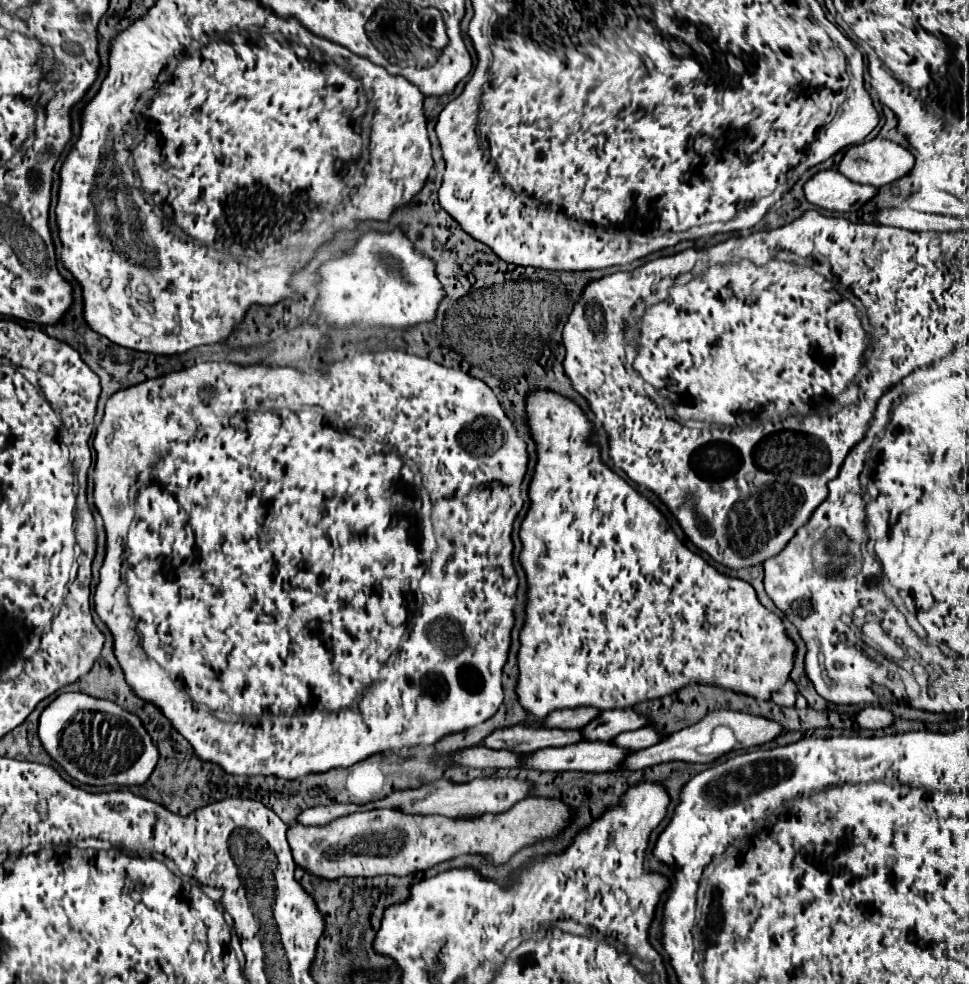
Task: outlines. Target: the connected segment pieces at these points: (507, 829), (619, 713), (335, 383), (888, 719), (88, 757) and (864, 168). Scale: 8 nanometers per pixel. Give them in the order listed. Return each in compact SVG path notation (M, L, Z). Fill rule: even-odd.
M530 796L516 802L502 814L472 820L412 816L396 810L356 812L334 820L328 826L294 824L288 828L288 842L298 866L308 868L316 876L324 876L328 880L340 876L408 876L416 870L428 870L432 864L456 858L460 854L488 854L494 864L502 864L536 838L554 836L568 824L568 820L570 812L564 804L552 804L552 800Z
M632 708L628 710L606 710L600 712L594 720L590 720L584 728L580 728L580 734L584 740L594 742L610 742L614 736L618 736L624 730L638 730L644 726L644 716L636 714Z
M386 350L386 352L372 352L372 354L354 354L354 356L350 356L350 358L344 358L344 360L342 360L342 362L334 362L334 364L332 364L332 366L328 366L328 368L320 368L320 370L314 370L314 372L310 372L310 374L304 374L304 372L298 372L298 370L294 370L294 368L288 368L288 366L284 366L284 368L274 368L274 366L268 366L268 368L266 368L266 366L258 366L258 364L256 364L256 366L246 366L246 368L244 368L244 366L236 366L236 364L222 364L222 362L206 362L206 364L198 364L198 366L192 366L192 368L188 368L188 370L180 370L180 372L170 372L170 374L166 374L166 376L160 376L160 378L152 378L152 380L146 380L146 382L142 382L142 384L136 384L136 386L132 386L132 388L124 388L124 390L120 390L120 392L116 392L116 394L112 394L112 396L110 396L110 398L108 398L108 402L106 402L106 410L104 410L104 418L102 418L102 424L100 424L100 426L98 426L98 430L96 430L96 436L94 436L94 450L96 450L96 466L94 466L94 504L96 504L96 508L98 508L98 510L100 510L100 514L102 514L102 518L104 518L104 526L106 526L106 538L108 538L108 546L106 546L106 558L104 558L104 561L103 561L103 565L102 565L102 567L101 567L101 569L100 569L100 580L99 580L99 582L98 582L98 588L96 588L96 590L95 590L95 593L94 593L94 609L95 609L95 611L96 611L96 613L97 613L97 614L98 614L98 616L99 616L99 617L100 617L100 618L102 618L102 620L104 620L104 622L106 622L106 624L108 624L108 628L110 628L110 632L112 632L112 634L114 634L114 642L116 642L116 658L118 658L118 664L120 664L120 666L126 666L126 672L124 672L124 676L126 676L126 682L128 682L128 684L130 684L130 686L132 686L132 688L134 688L134 692L136 692L136 694L138 694L138 696L140 696L140 698L142 698L142 700L148 700L148 702L152 702L152 704L156 704L156 706L158 706L158 708L160 708L160 710L162 710L162 712L164 712L164 716L166 716L166 718L170 718L170 722L172 722L172 724L174 724L174 728L176 728L176 730L180 730L180 734L182 734L182 736L186 736L186 740L190 740L190 744L192 744L192 748L194 748L194 752L196 752L196 754L198 754L198 756L200 756L200 758L202 758L202 760L206 760L206 762L214 762L214 764L220 764L220 766L222 766L222 768L224 768L224 770L226 770L226 772L228 772L228 774L250 774L250 776L254 776L254 774L264 774L264 776L270 776L270 775L274 775L274 776L278 776L278 778L288 778L288 780L294 780L294 778L302 778L302 776L306 776L306 774L310 774L310 773L324 773L324 772L326 772L326 771L328 771L328 770L330 770L330 768L348 768L348 766L352 766L352 764L356 764L356 762L360 762L360 760L364 760L364 758L368 758L368 756L372 756L372 754L376 754L376 752L384 752L384 750L390 750L390 748L404 748L404 746L416 746L416 744L434 744L434 742L436 742L436 740L440 740L440 738L442 738L442 736L446 736L446 734L450 734L450 732L460 732L460 730L466 730L466 728L470 728L470 726L476 726L476 724L480 724L480 722L484 722L484 720L488 720L488 718L490 718L490 716L494 716L494 714L496 714L496 710L498 710L498 708L500 708L500 704L502 704L502 700L504 700L504 690L502 690L502 668L504 668L504 664L506 664L506 660L508 660L508 652L510 652L510 642L512 642L512 640L510 640L510 634L512 634L512 628L514 628L514 622L516 622L516 618L514 618L514 608L516 608L516 590L518 590L518 574L516 574L516 570L514 570L514 564L512 564L512 550L514 550L514 544L512 544L512 524L514 524L514 520L516 520L516 516L518 516L518 512L520 512L520 510L522 510L522 506L524 506L524 500L522 500L522 494L520 494L520 486L522 486L522 482L524 482L524 476L526 476L526 470L528 470L528 450L526 450L526 442L524 442L524 440L522 440L522 438L520 438L520 436L518 436L518 430L516 430L516 426L514 426L514 422L512 422L512 420L510 420L510 418L508 418L508 416L506 416L506 414L504 414L504 412L502 412L502 408L500 408L500 402L498 402L498 398L496 398L496 396L494 396L494 392L492 392L492 390L490 390L490 388L488 388L488 386L486 386L486 384L484 384L484 382L482 382L482 380L476 380L476 378L470 378L470 376L466 376L466 374L462 374L462 372L458 372L458 370L454 370L454 368L444 368L444 366L440 366L440 364L436 364L436 362L432 362L432 360L428 360L428 358L418 358L418 356L412 356L412 354L406 354L406 352L402 352L402 350ZM402 456L408 456L408 458L410 458L410 459L406 459L406 458L405 458L405 459L403 459L403 461L404 461L404 464L406 464L406 465L408 465L408 466L409 466L409 467L410 467L410 468L411 468L411 469L413 469L413 471L414 471L414 477L415 477L415 479L414 479L414 484L415 484L415 485L420 485L420 491L419 491L419 497L420 497L420 499L421 499L421 501L422 501L422 507L421 507L421 510L420 510L420 500L418 500L418 496L394 496L394 490L396 490L396 488L394 488L394 486L396 486L396 482L398 482L398 480L400 480L400 478L402 478L402 466L404 466L404 464L402 464ZM130 492L132 492L132 496L134 496L134 508L136 508L136 516L134 516L134 508L132 508L132 506L130 506ZM418 522L420 522L420 524L421 524L421 543L420 543L420 545L427 545L427 546L429 546L429 548L430 548L430 547L431 547L431 545L430 545L430 542L433 542L433 541L434 541L434 540L435 540L435 537L436 537L436 544L438 544L438 546L436 546L436 552L434 552L434 556L432 556L432 564L430 564L430 568L428 568L428 574L426 574L426 576L428 576L428 578L426 578L426 600L424 600L424 596L422 596L422 594L418 594L418 580L420 580L420 578L422 578L422 574L424 574L424 570L422 570L422 568L424 568L424 566L422 566L422 554L420 554L420 550L418 550L418 534L420 534L420 524L418 524ZM124 540L126 540L126 546L128 546L128 558L126 558L126 562L128 562L128 564L126 564L126 582L128 582L128 586L126 586L126 584L124 584L124 576L122 576L122 562L124 562Z
M866 706L856 714L856 724L860 728L870 728L870 730L878 730L878 728L886 728L888 724L894 722L892 712L882 710L882 708L874 708L874 706Z
M62 692L60 696L56 696L56 700L50 702L40 714L38 738L48 756L80 784L144 784L160 760L158 748L154 746L148 730L136 714L124 710L112 700L86 696L84 692ZM86 724L88 730L84 730Z
M872 138L870 142L864 142L864 144L858 144L848 148L848 152L844 154L838 170L852 182L858 182L858 184L870 184L870 186L884 186L884 184L890 184L898 178L902 178L904 174L908 174L914 166L914 156L902 148L900 144L892 142L892 140L884 140L884 138Z

